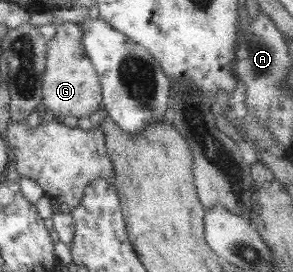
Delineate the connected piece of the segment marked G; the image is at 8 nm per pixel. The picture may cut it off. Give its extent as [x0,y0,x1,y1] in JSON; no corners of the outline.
[43,22,103,118]

